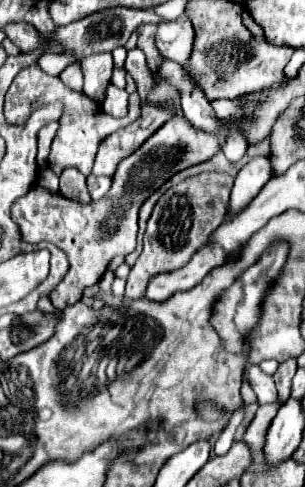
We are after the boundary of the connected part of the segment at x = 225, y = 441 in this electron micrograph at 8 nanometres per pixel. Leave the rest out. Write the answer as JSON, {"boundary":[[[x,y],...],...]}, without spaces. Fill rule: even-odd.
{"boundary":[[[241,410],[241,412],[237,412],[237,414],[231,418],[229,426],[221,432],[219,440],[215,442],[214,452],[217,456],[225,454],[225,452],[231,448],[231,444],[233,444],[233,436],[235,436],[235,430],[237,430],[237,426],[239,426],[239,422],[241,422],[241,420],[243,420],[243,410]]]}

